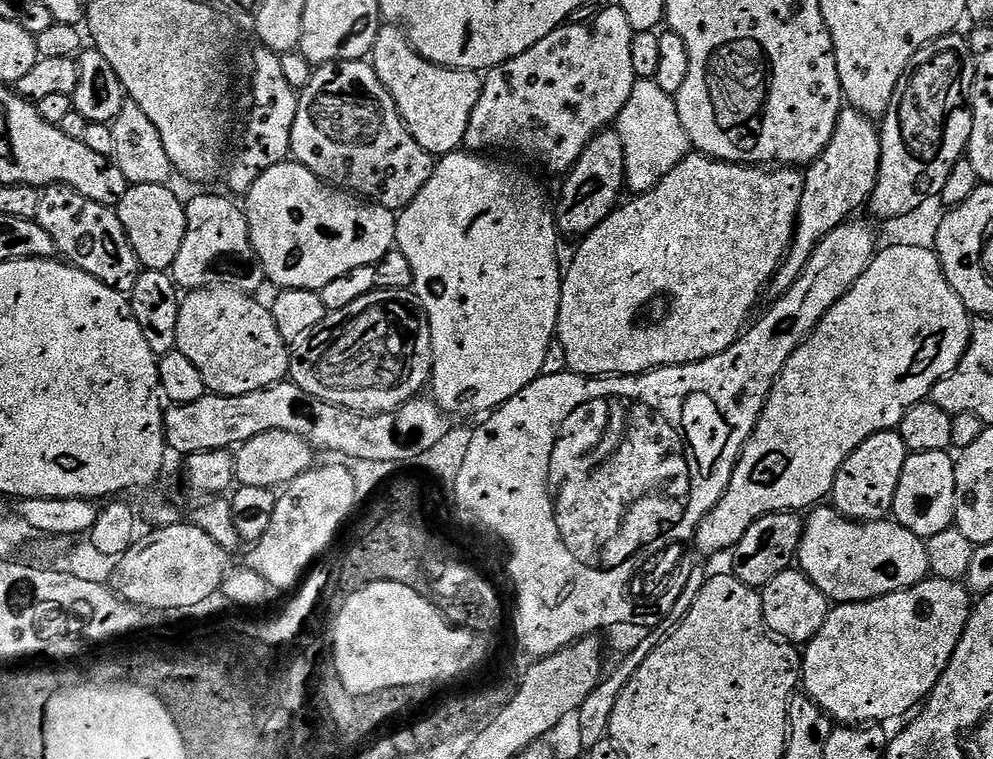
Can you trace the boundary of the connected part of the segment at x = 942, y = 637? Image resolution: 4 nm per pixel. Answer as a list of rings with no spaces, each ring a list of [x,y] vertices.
[[[939,578],[926,579],[918,586],[903,588],[877,600],[836,604],[822,630],[803,649],[803,691],[840,726],[880,726],[885,723],[883,720],[907,717],[923,705],[938,678],[942,678],[973,607],[973,593],[963,583]]]

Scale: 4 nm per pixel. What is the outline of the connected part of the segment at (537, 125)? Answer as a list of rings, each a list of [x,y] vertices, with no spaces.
[[[611,4],[597,11],[590,26],[565,23],[546,34],[542,42],[530,46],[530,50],[518,54],[518,58],[489,68],[483,77],[484,89],[478,98],[478,106],[470,116],[463,147],[477,154],[496,154],[499,148],[504,152],[521,152],[552,172],[567,174],[578,162],[586,145],[620,117],[621,110],[632,97],[637,81],[631,50],[635,35],[624,10]]]

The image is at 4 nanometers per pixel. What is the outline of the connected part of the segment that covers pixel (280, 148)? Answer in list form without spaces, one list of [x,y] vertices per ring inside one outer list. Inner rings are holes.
[[[263,46],[257,49],[256,57],[252,60],[256,67],[252,72],[252,113],[248,116],[248,129],[244,132],[244,149],[233,164],[231,161],[226,172],[229,193],[247,194],[263,172],[270,170],[270,166],[285,163],[292,151],[292,131],[294,118],[298,118],[300,92],[290,86],[277,53]]]

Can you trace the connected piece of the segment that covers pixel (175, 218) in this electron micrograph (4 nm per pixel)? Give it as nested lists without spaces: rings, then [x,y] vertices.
[[[134,184],[128,187],[120,203],[115,205],[118,218],[122,222],[122,230],[126,230],[126,238],[130,246],[134,246],[134,254],[138,254],[141,269],[149,272],[168,272],[174,258],[178,258],[178,250],[182,250],[182,238],[186,238],[186,204],[172,190],[166,184]]]

